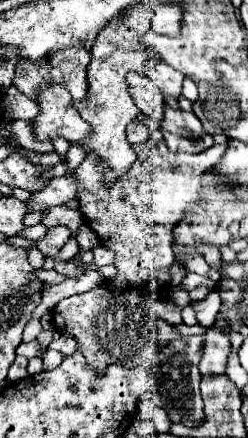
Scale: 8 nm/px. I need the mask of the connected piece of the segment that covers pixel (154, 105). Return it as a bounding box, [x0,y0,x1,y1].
[127,74,165,122]

